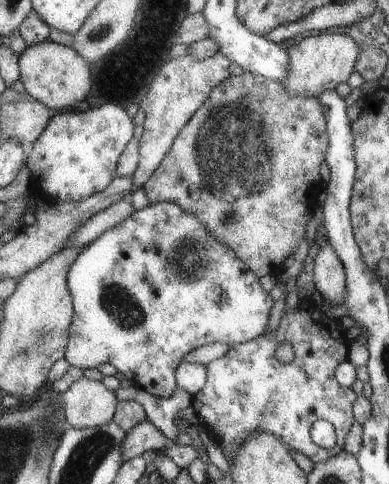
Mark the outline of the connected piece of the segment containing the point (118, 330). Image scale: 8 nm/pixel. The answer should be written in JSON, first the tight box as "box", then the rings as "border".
{"box":[64,202,274,398],"border":[[[172,202],[155,203],[135,211],[117,226],[106,230],[101,236],[92,240],[82,248],[79,256],[70,266],[67,277],[68,289],[73,297],[74,311],[69,325],[69,338],[64,358],[70,366],[78,366],[83,370],[96,369],[100,364],[112,364],[117,371],[124,374],[133,385],[163,398],[169,398],[176,387],[176,368],[180,365],[183,355],[203,345],[223,343],[234,345],[253,340],[267,329],[269,311],[274,304],[270,294],[259,285],[259,277],[234,253],[233,249],[218,241],[194,213],[185,212],[178,204]]]}

